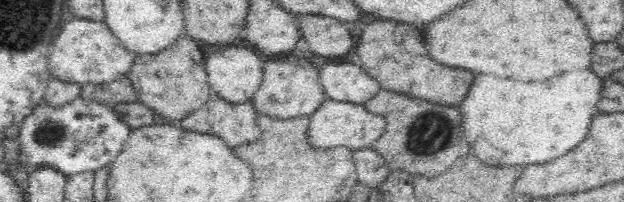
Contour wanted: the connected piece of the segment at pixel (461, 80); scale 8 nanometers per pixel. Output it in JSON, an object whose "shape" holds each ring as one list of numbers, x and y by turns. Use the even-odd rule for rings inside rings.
{"shape":[[395,21,369,23,361,33,357,53,361,61,361,69,366,71,369,77,379,81,381,89,389,89,409,98,441,103,441,105,459,105,469,85,473,83,473,75,469,71,437,65,429,57,417,29,411,29,405,23,395,23]]}

